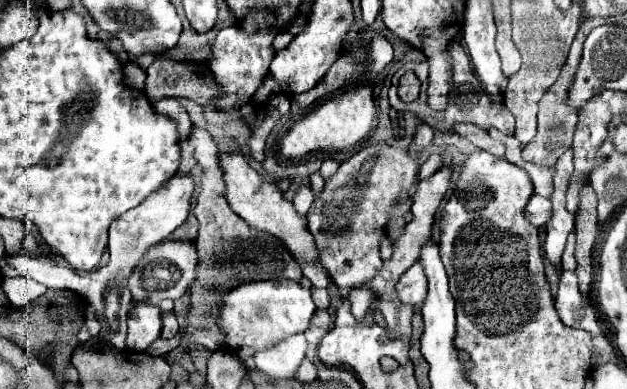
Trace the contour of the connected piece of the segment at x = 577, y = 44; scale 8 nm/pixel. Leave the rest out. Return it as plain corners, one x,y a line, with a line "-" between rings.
600,17
600,19
586,19
586,21
582,21
580,31
578,31
576,37
574,37
570,55
568,55
568,59
566,59
566,65
562,67
560,77
556,79
556,83
554,83
554,85
544,93
544,97
540,99
538,133
536,133
536,137
534,137
528,145
524,145
524,149
522,149
522,155
524,155
526,161
534,161
534,163
540,163
540,165
544,165
544,167
552,167
552,165
558,161
558,157
560,157
566,149
570,149
578,115
576,115
576,111
572,111
572,107
568,107
568,103
566,103
568,89
570,89
570,83
572,83
572,79
574,79
574,73
576,73
576,67
578,67
578,61
580,61
580,55
582,55
582,45
584,45
588,33
590,33
594,27
604,25
604,23
608,23
608,19
602,19
602,17

